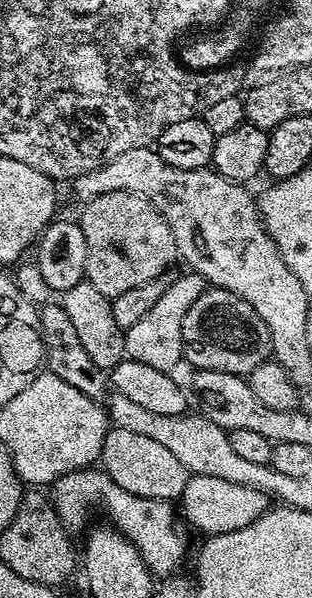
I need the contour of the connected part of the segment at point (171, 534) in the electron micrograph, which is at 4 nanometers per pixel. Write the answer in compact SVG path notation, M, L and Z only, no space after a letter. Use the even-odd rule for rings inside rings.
M101 468L67 472L51 487L51 501L66 530L76 532L85 526L93 509L102 510L110 518L112 529L118 530L143 556L150 574L173 576L185 558L186 531L179 525L179 514L172 501L164 502L147 496L135 496L127 488L119 488L115 480Z

